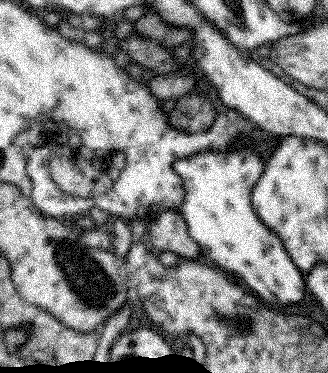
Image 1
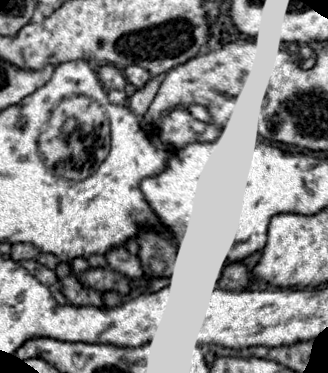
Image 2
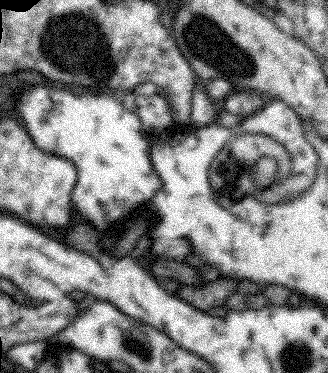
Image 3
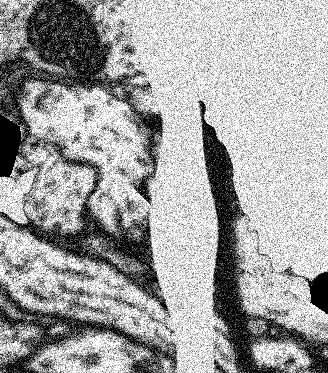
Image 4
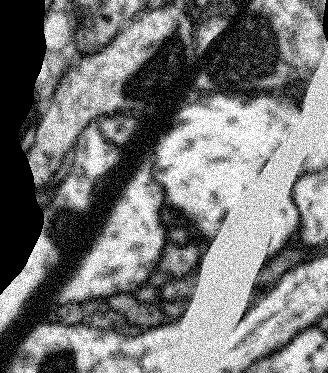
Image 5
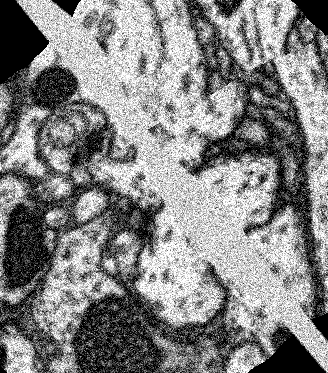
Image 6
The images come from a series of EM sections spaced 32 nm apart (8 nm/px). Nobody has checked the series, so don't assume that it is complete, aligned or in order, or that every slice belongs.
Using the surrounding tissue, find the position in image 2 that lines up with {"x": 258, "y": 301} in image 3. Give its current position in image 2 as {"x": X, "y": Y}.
{"x": 32, "y": 266}

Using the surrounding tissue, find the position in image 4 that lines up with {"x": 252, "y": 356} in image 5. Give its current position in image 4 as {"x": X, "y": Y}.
{"x": 159, "y": 346}

